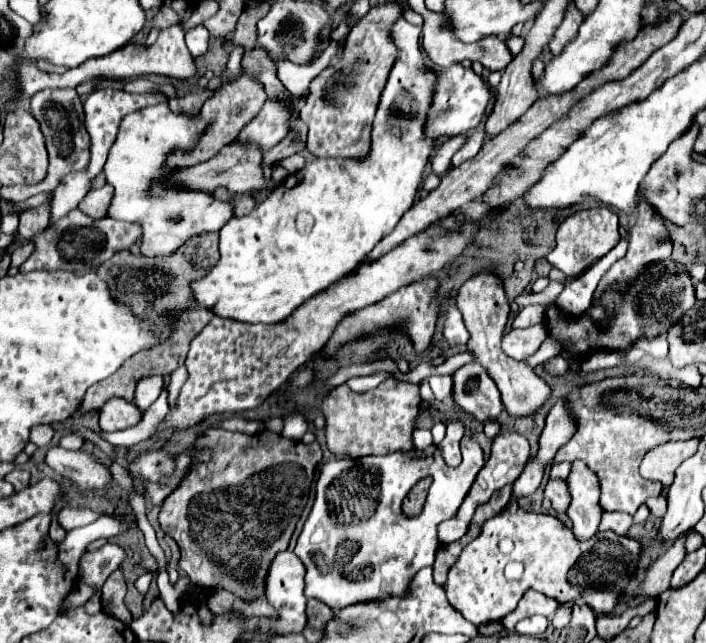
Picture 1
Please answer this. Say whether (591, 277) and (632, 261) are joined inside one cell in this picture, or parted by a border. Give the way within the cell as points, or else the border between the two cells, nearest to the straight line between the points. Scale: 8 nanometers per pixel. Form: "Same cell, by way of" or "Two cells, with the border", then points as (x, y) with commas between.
Two cells, with the border (589, 310), (601, 278), (617, 260), (620, 260), (627, 254), (629, 248), (628, 234)

